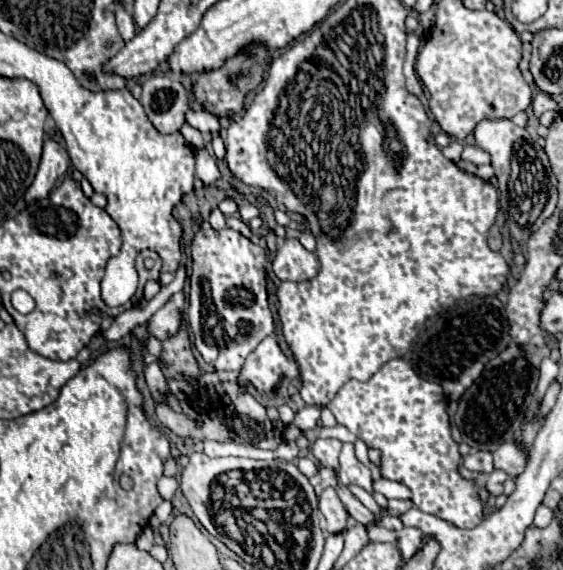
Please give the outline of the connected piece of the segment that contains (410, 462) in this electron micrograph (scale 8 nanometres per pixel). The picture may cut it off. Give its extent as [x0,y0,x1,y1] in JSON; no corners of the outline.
[326,359,484,529]

